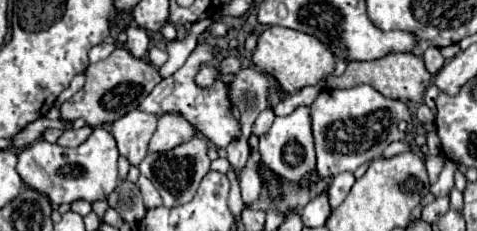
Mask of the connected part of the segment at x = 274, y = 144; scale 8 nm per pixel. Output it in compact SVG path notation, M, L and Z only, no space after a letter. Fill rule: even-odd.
M299 107L291 115L275 117L271 129L263 137L259 137L259 155L271 171L275 171L281 179L287 179L291 183L297 183L307 171L311 171L315 167L315 149L309 107Z

